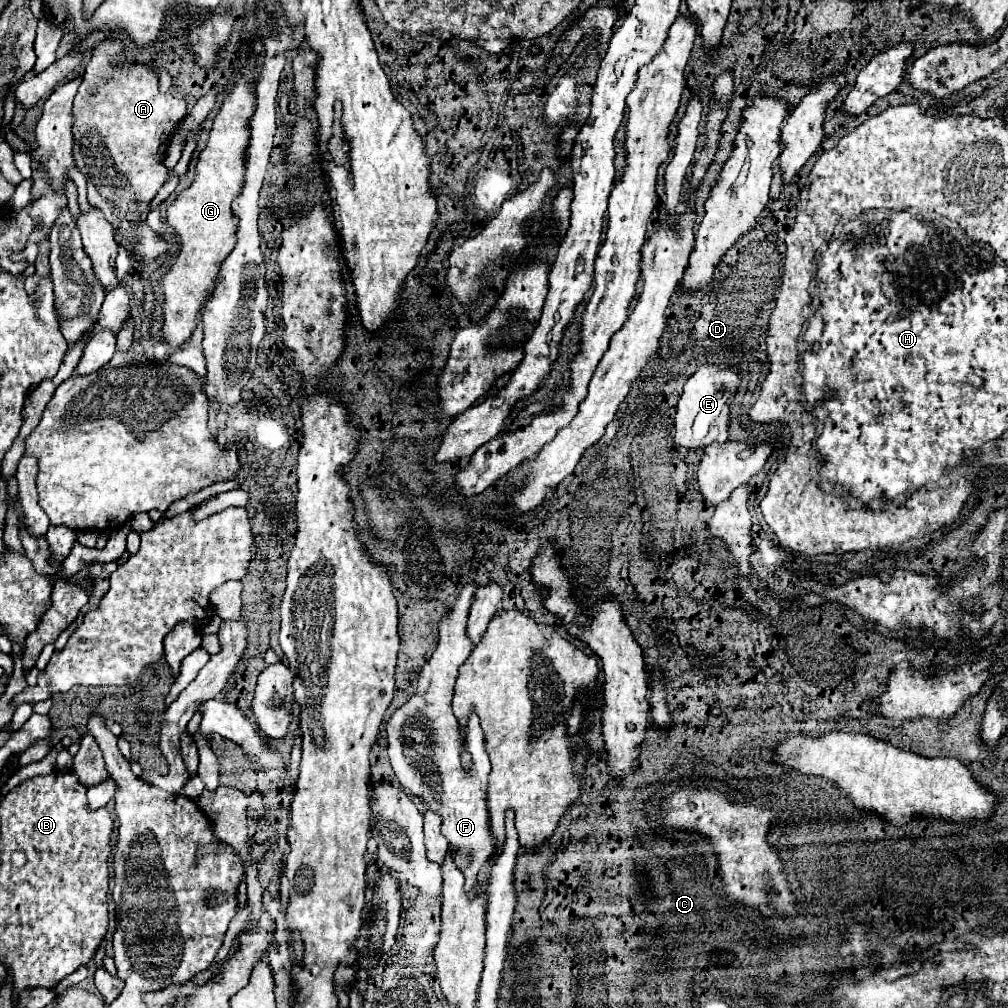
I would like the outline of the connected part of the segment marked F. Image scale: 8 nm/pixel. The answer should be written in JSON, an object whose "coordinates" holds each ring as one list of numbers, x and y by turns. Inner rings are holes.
{"coordinates":[[467,583,461,589,455,605,441,617,439,643,419,673,417,693,387,721,387,753,395,777,411,795,419,797,429,811,441,815,441,833,449,841,451,859,465,875,469,897,473,897,477,891,479,867,485,865,485,861,489,861,495,853,495,837,491,837,487,813,487,777,491,771,491,761,483,749,483,731,475,713,469,715,467,731,461,731,451,709,457,671,473,649,465,629,475,589,477,583],[463,751,471,755,469,769,465,769,461,763]]}

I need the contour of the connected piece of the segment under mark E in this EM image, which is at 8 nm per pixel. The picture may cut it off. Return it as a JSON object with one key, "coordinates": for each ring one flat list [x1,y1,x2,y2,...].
{"coordinates":[[703,363,697,371,687,379,685,391,677,403,675,413,675,443,689,449,707,447,713,441,725,441,729,437,729,405,731,397,737,393,741,385,739,369,727,365,713,365]]}

